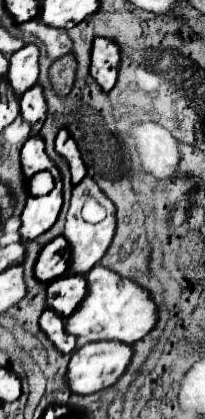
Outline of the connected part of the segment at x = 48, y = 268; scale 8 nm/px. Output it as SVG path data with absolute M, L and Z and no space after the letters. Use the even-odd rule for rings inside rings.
M59 236L41 250L39 262L35 264L35 276L41 282L51 282L51 280L63 276L67 272L69 264L71 264L69 244L63 236Z

